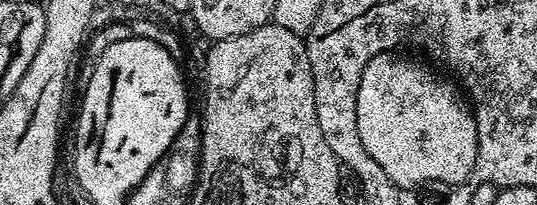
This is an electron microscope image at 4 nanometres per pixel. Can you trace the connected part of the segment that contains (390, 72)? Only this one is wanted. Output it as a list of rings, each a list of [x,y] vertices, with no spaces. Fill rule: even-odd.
[[[393,52],[380,54],[363,68],[357,97],[359,140],[363,148],[371,152],[371,160],[377,161],[392,182],[406,188],[421,188],[424,182],[446,182],[444,185],[452,188],[459,182],[470,181],[477,155],[477,129],[472,109],[456,85],[448,86],[419,63],[397,56]]]

